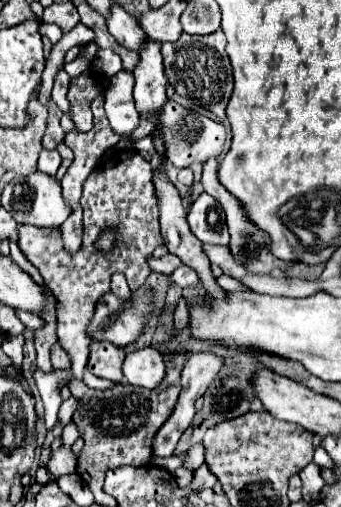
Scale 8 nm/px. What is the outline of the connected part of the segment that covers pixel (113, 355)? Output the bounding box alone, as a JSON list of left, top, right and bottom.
[87,341,125,381]

